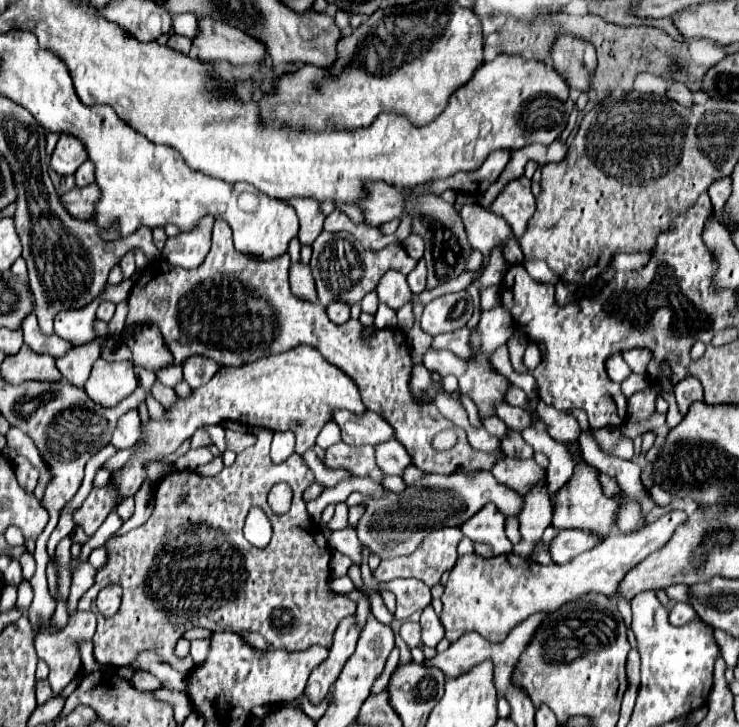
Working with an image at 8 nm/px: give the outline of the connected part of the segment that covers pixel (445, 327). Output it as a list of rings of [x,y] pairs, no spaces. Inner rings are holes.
[[[467,291],[447,293],[425,305],[421,327],[429,335],[449,333],[449,331],[465,327],[471,313],[473,313],[473,303]]]

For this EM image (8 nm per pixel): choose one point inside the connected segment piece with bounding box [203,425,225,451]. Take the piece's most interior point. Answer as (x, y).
(217, 435)

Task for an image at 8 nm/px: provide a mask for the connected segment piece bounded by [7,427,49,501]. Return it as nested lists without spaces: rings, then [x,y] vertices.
[[[9,427],[7,447],[19,455],[25,455],[33,463],[33,467],[39,471],[39,483],[35,487],[35,497],[41,501],[41,495],[45,495],[45,487],[49,483],[49,467],[45,467],[45,461],[41,459],[41,455],[37,455],[37,447],[33,447],[33,439],[29,439],[29,435],[25,435],[21,429]]]

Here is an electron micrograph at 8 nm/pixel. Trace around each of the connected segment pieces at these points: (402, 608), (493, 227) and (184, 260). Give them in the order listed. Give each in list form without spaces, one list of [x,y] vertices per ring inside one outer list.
[[[363,546],[361,577],[365,585],[377,591],[393,591],[397,595],[397,611],[395,619],[407,619],[415,611],[423,611],[427,603],[431,603],[429,587],[419,579],[393,579],[393,581],[377,581],[370,571],[368,559],[369,549]]]
[[[463,205],[461,217],[467,229],[467,237],[473,249],[481,253],[491,253],[495,247],[505,247],[513,237],[509,223],[495,213],[489,213],[481,205]]]
[[[205,215],[201,223],[187,233],[179,233],[173,239],[167,239],[161,255],[177,267],[193,269],[199,267],[209,253],[211,247],[211,229],[213,229],[213,215]]]

